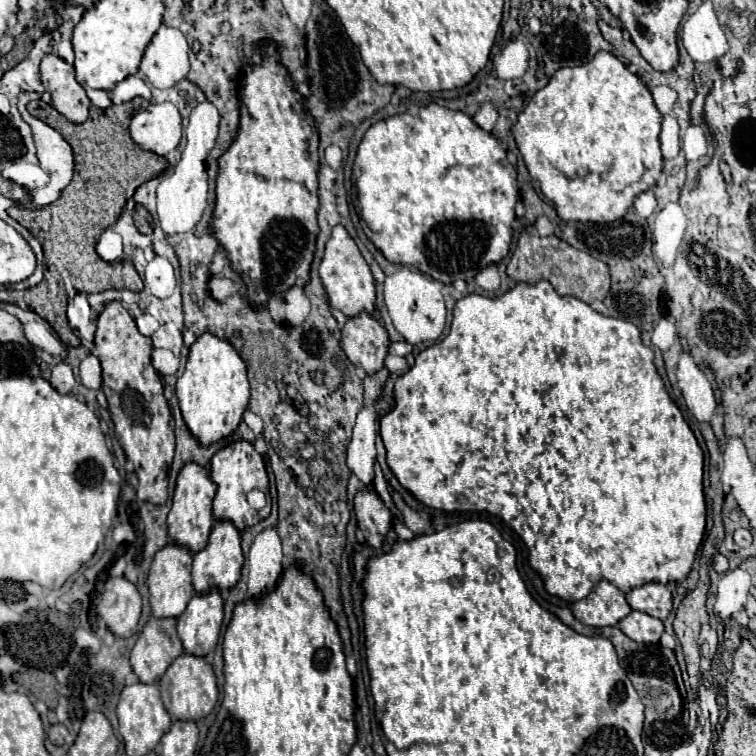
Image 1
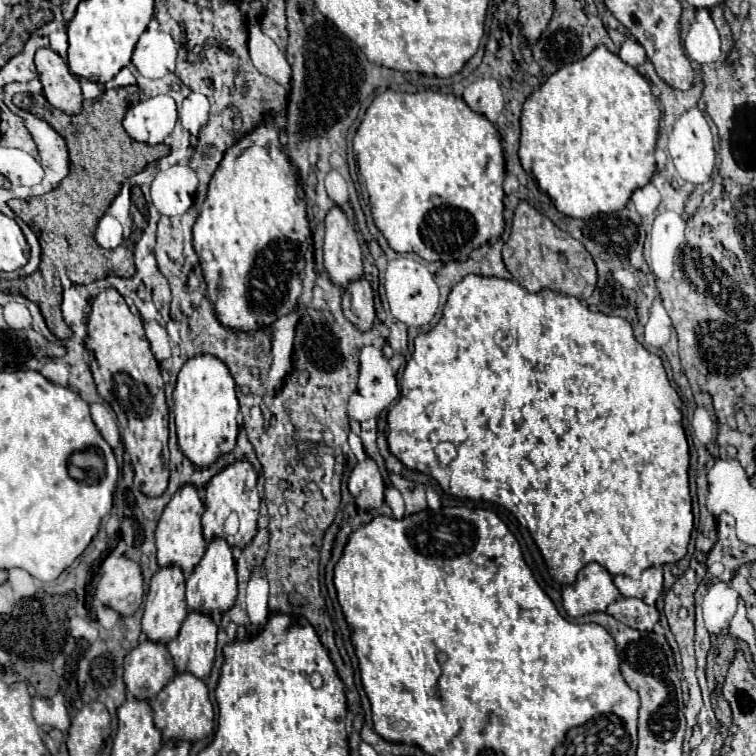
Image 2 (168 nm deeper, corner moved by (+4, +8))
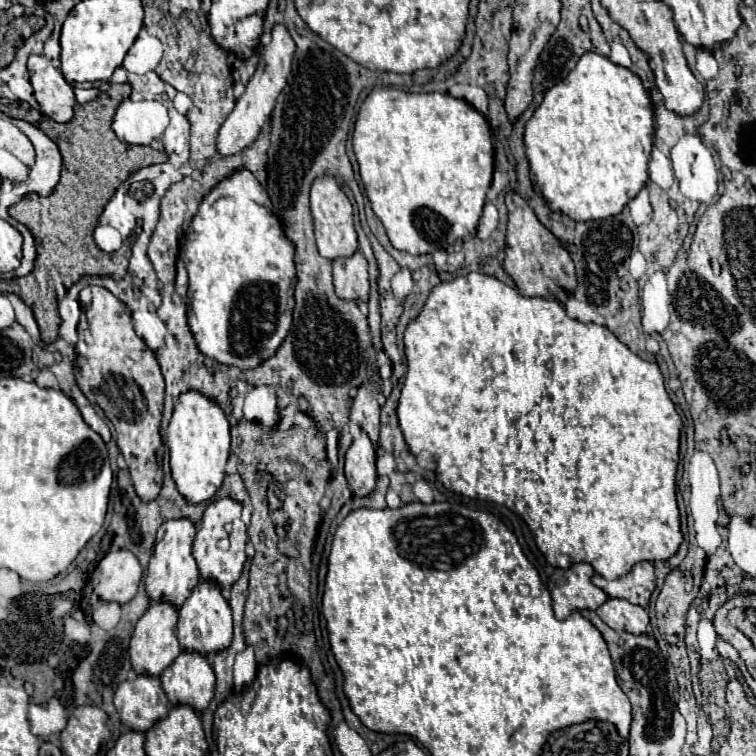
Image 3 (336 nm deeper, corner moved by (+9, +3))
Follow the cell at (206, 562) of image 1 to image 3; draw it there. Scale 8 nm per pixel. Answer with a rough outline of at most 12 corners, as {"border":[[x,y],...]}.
{"border":[[201,580],[179,608],[177,636],[189,652],[231,644],[231,606]]}

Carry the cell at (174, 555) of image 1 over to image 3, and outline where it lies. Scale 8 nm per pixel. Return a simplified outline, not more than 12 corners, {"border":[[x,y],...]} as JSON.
{"border":[[153,602],[129,644],[137,674],[159,676],[177,658],[177,610]]}

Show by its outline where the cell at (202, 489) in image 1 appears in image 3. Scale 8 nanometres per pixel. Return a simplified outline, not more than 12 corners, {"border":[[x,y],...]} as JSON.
{"border":[[195,524],[159,526],[147,568],[151,600],[179,608],[197,586]]}

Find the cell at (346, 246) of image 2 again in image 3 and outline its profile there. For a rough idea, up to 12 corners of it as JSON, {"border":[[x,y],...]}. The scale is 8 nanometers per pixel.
{"border":[[331,176],[311,186],[319,254],[353,256],[353,206]]}

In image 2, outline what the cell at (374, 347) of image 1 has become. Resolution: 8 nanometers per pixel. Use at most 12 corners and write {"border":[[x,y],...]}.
{"border":[[366,275],[342,293],[342,309],[360,331],[372,327],[374,291]]}

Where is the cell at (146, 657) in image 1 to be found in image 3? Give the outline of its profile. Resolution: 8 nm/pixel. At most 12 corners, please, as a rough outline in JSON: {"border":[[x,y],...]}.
{"border":[[159,676],[117,686],[115,708],[127,728],[145,732],[167,714]]}

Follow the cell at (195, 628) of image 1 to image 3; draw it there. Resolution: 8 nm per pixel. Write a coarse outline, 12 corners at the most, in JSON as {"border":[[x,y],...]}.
{"border":[[187,652],[161,674],[171,704],[209,706],[215,672],[201,652]]}

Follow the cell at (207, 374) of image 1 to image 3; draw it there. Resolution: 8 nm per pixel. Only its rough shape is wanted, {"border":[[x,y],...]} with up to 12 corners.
{"border":[[183,392],[167,430],[171,472],[193,504],[221,486],[229,420]]}

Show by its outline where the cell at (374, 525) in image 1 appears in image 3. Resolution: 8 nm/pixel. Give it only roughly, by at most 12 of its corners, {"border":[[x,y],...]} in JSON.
{"border":[[365,432],[345,454],[345,476],[355,496],[375,490],[377,458]]}

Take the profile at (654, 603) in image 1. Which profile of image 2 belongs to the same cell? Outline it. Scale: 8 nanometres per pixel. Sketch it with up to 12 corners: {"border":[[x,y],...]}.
{"border":[[648,567],[640,579],[616,575],[624,597],[654,605],[662,593],[662,567]]}

